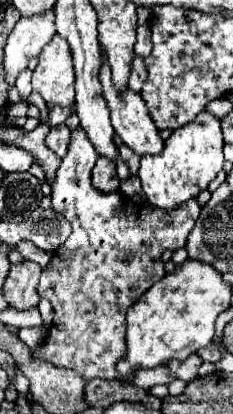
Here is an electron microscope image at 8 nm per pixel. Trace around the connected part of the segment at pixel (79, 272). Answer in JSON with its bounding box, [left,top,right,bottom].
[34,129,200,381]

